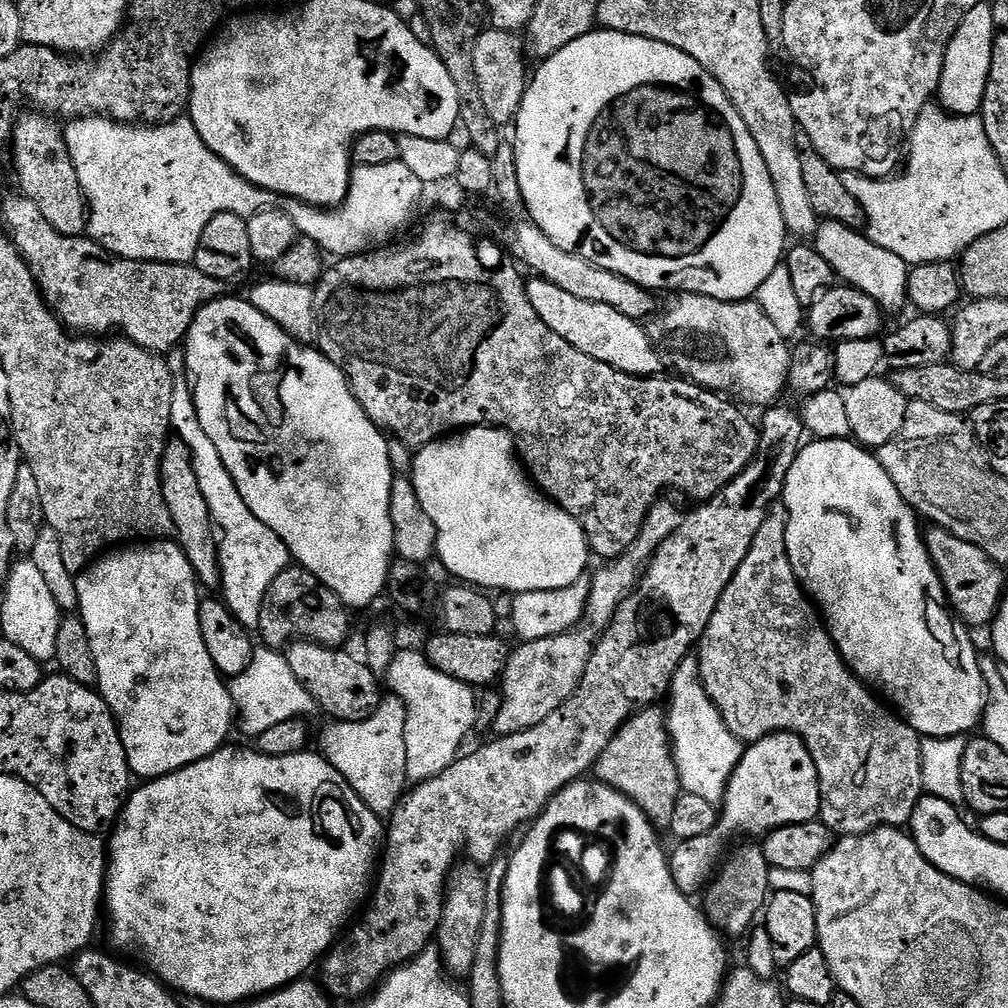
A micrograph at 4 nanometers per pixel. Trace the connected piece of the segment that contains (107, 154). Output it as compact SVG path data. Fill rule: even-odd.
M86 116L71 121L64 128L64 141L68 147L70 158L76 167L78 182L82 186L84 197L88 200L90 219L87 235L96 243L101 244L106 251L113 252L115 256L130 258L131 260L157 260L167 264L190 264L195 261L196 251L202 238L202 230L206 230L210 218L214 218L223 212L233 212L247 218L253 216L255 212L261 212L263 208L273 207L274 204L273 193L267 192L265 188L254 186L249 180L239 176L225 160L218 158L218 154L214 154L214 150L210 150L210 146L206 146L206 142L202 142L202 134L198 134L198 130L190 118L171 120L169 124L145 126L141 123L119 124L118 121L110 120L106 116Z

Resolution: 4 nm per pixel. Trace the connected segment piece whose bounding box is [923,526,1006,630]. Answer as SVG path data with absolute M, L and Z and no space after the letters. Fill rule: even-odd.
M929 527L923 537L930 558L944 583L944 593L948 595L952 611L969 629L987 629L995 620L996 612L1000 609L1000 600L1006 594L1005 569L995 564L982 550L978 550L978 546L962 542L962 538L950 534L945 528Z

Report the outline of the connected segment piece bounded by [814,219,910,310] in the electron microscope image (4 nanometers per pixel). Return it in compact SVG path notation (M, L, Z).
M821 219L816 225L814 246L826 262L830 262L833 273L845 285L865 292L884 310L905 307L908 299L908 273L910 266L898 254L882 250L863 231L846 226L842 222Z

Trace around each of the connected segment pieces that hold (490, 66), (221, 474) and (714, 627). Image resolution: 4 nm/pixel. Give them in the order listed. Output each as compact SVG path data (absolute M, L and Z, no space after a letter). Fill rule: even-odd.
M491 26L481 31L474 46L474 74L478 82L478 94L482 94L482 106L486 106L486 114L490 114L498 126L511 125L522 106L530 79L530 67L524 61L524 52L526 56L525 41L517 33Z
M184 374L177 375L174 379L172 428L175 435L188 444L194 474L198 476L198 486L202 488L202 495L210 506L213 525L219 532L222 599L243 628L259 629L262 602L274 578L278 578L282 570L290 567L288 547L284 545L282 538L278 538L278 534L274 534L274 530L270 530L270 526L266 526L266 522L258 522L258 518L254 518L254 510L250 510L242 494L238 494L234 478L230 478L214 442L206 438L206 430L202 430L202 422L198 422L192 385Z
M773 506L768 511L768 517L762 522L762 528L758 530L758 538L750 546L750 554L738 566L738 574L726 586L722 598L718 602L718 610L714 610L714 618L710 618L710 626L702 634L698 645L698 659L700 661L700 680L714 706L722 714L726 726L741 742L760 740L771 732L792 732L810 750L810 758L814 758L814 766L818 770L818 782L820 783L820 814L825 826L834 834L840 836L857 836L863 832L873 832L876 828L899 828L907 825L914 814L914 806L918 806L921 796L925 795L923 784L923 758L920 749L922 737L895 711L889 710L874 695L873 689L864 681L859 680L849 668L846 661L840 657L840 651L834 646L828 629L824 627L818 609L806 595L800 583L796 580L794 570L790 566L790 558L786 550L786 526L788 525L788 511L782 506Z

